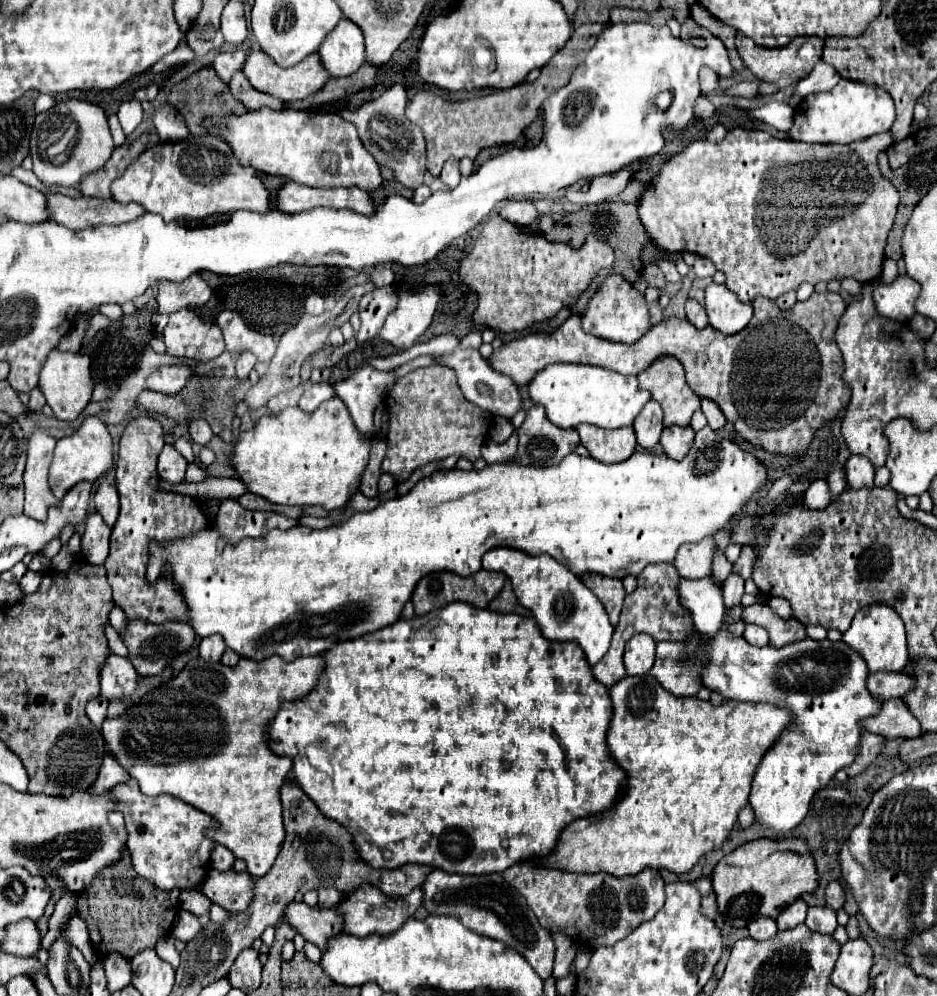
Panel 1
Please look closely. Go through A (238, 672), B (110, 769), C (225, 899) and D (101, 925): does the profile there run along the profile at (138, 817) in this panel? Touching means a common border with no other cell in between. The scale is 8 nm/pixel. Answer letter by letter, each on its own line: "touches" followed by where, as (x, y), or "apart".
A: touches (186, 803)
B: touches (118, 783)
C: touches (204, 878)
D: touches (146, 878)

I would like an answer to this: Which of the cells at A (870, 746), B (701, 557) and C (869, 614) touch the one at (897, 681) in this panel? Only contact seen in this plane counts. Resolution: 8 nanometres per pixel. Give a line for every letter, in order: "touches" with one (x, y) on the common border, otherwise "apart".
A: apart
B: apart
C: touches (885, 671)

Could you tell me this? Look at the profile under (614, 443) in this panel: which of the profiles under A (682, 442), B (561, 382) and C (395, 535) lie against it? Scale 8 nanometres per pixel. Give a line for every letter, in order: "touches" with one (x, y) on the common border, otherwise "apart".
A: apart
B: touches (601, 427)
C: touches (610, 463)

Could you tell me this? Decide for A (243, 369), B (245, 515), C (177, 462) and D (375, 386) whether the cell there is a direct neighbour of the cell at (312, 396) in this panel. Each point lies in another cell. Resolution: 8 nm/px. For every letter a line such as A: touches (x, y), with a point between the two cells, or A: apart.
A: apart
B: apart
C: apart
D: touches (333, 388)

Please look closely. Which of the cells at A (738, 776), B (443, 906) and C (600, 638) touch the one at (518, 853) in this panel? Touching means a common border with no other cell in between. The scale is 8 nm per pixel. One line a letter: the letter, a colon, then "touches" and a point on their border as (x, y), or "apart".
A: touches (615, 764)
B: touches (465, 873)
C: touches (561, 641)

